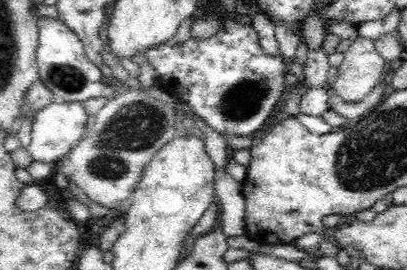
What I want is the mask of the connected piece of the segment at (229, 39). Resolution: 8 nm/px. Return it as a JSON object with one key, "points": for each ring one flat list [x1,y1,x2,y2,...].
{"points":[[220,17,219,31,204,39,188,38,182,44,168,40,140,54,157,71,157,83,190,107,192,112,225,138,229,134,251,136,260,129,284,94,284,75,288,62,265,53,258,44,252,23,244,27,231,18]]}

